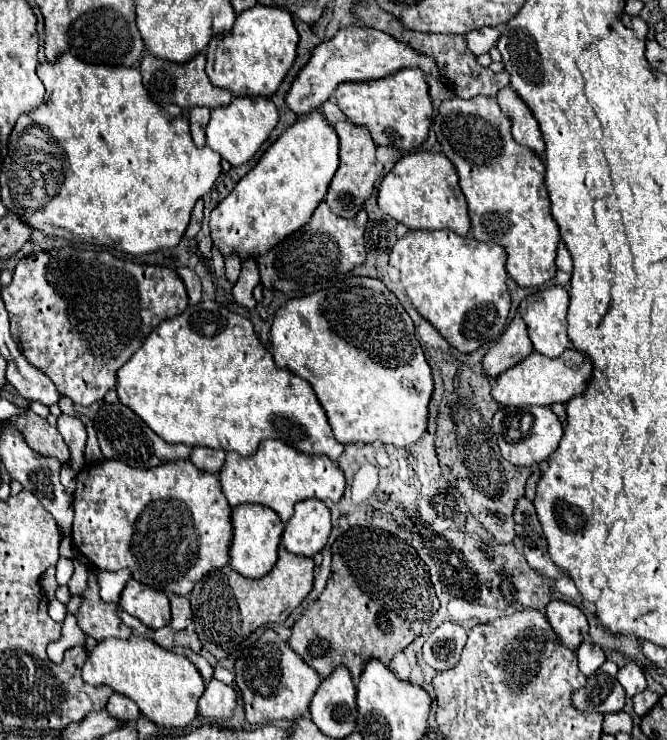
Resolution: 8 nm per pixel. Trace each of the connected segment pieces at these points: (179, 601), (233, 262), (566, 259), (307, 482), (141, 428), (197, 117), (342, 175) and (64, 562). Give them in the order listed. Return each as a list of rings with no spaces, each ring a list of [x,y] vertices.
[[[170,594],[170,604],[172,604],[172,620],[170,620],[170,628],[172,628],[174,632],[186,630],[186,628],[192,624],[192,610],[190,610],[188,598]]]
[[[236,256],[226,258],[226,280],[228,280],[230,284],[236,284],[236,282],[238,282],[240,268],[242,268],[242,262],[240,262]]]
[[[560,240],[560,244],[558,244],[558,256],[556,256],[556,266],[558,266],[558,270],[562,270],[562,272],[572,272],[572,258],[570,258],[570,252],[566,250],[566,246],[564,246],[564,242]]]
[[[262,440],[252,456],[240,456],[234,452],[226,454],[226,464],[220,470],[222,492],[230,506],[240,504],[262,504],[272,508],[282,522],[288,522],[294,514],[294,504],[300,500],[316,498],[322,502],[340,502],[346,490],[346,476],[338,464],[326,456],[308,456],[280,440]]]
[[[116,402],[116,404],[102,404],[96,418],[94,418],[94,428],[98,432],[98,442],[100,450],[106,460],[118,460],[126,462],[128,466],[150,470],[154,466],[160,466],[162,462],[172,462],[172,460],[188,460],[190,458],[190,446],[184,444],[166,444],[158,434],[154,434],[128,406]]]
[[[192,108],[188,112],[188,120],[190,120],[190,134],[192,140],[198,148],[202,148],[206,144],[206,136],[204,130],[208,126],[208,118],[210,118],[210,110],[208,108]]]
[[[338,122],[334,130],[340,138],[340,168],[330,182],[324,202],[334,214],[342,218],[354,218],[358,210],[362,210],[364,202],[372,196],[374,184],[382,174],[382,164],[376,160],[376,146],[370,138],[370,132],[364,126],[356,126],[352,122]]]
[[[60,558],[58,560],[58,570],[56,570],[56,580],[60,586],[68,586],[70,578],[74,574],[74,564],[70,558]]]

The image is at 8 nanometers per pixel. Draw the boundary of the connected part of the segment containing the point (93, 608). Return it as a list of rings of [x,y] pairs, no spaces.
[[[90,568],[88,578],[88,590],[82,594],[82,608],[76,614],[80,628],[92,636],[94,640],[102,642],[106,638],[120,638],[126,640],[132,636],[132,628],[128,628],[118,616],[116,616],[116,604],[106,604],[98,596],[98,584],[94,570]]]

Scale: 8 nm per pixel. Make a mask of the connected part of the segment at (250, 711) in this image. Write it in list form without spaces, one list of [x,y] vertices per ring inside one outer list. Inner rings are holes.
[[[264,630],[236,660],[236,684],[242,690],[246,720],[250,724],[266,724],[272,720],[298,720],[310,708],[310,698],[318,690],[322,678],[310,670],[290,646],[272,630]]]

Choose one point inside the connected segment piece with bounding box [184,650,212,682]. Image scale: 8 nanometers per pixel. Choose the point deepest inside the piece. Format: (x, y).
(205, 669)

